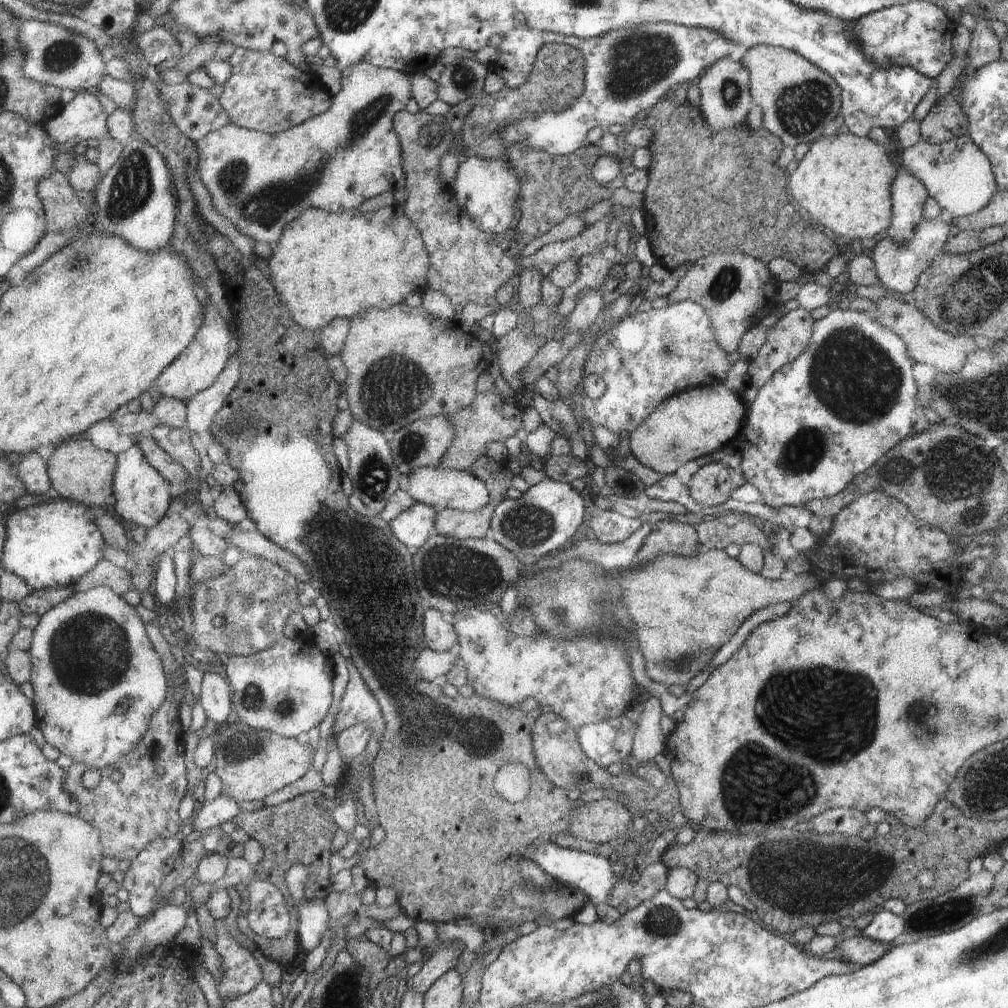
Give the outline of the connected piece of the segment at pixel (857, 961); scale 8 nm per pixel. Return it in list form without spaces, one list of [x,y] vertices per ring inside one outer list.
[[[858,933],[845,940],[839,938],[836,941],[834,948],[838,950],[839,958],[848,962],[852,967],[872,964],[885,954],[885,950],[889,950],[889,945],[873,942]]]

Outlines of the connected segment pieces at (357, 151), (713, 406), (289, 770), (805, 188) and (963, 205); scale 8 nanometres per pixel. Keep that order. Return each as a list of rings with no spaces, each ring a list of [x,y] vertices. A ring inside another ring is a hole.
[[[369,62],[351,64],[345,68],[341,68],[341,72],[342,90],[334,96],[332,108],[327,113],[307,120],[305,124],[295,126],[295,128],[291,128],[291,130],[287,130],[287,132],[281,134],[271,135],[247,130],[247,128],[230,123],[225,129],[211,133],[203,141],[197,143],[201,154],[201,162],[198,164],[200,179],[211,194],[212,204],[216,211],[223,217],[226,217],[241,235],[246,235],[253,239],[253,241],[265,241],[273,248],[279,245],[281,238],[284,237],[285,226],[291,220],[301,218],[311,208],[339,214],[347,210],[360,209],[366,201],[376,198],[385,192],[394,193],[397,190],[401,190],[401,188],[406,189],[407,176],[404,170],[404,155],[393,120],[400,111],[405,111],[405,106],[407,106],[409,98],[412,98],[412,80],[410,76],[402,70],[397,71],[391,68],[379,67]]]
[[[726,386],[695,387],[663,401],[656,412],[630,433],[631,454],[661,474],[676,474],[689,461],[722,448],[737,436],[745,422],[747,405]]]
[[[246,722],[226,723],[219,727],[213,735],[216,746],[216,760],[212,770],[222,781],[221,794],[227,795],[237,802],[239,800],[264,800],[266,796],[278,790],[284,789],[287,785],[303,778],[308,770],[313,768],[313,756],[318,752],[309,748],[305,738],[290,739],[267,731],[251,728]]]
[[[839,132],[829,138],[815,140],[807,154],[789,174],[789,192],[799,202],[799,211],[819,228],[829,229],[837,238],[871,238],[883,235],[890,225],[890,184],[897,174],[895,167],[882,146],[867,137]]]
[[[968,135],[941,144],[919,140],[901,152],[901,168],[921,182],[928,196],[935,200],[948,218],[962,217],[981,210],[997,190],[988,158]]]

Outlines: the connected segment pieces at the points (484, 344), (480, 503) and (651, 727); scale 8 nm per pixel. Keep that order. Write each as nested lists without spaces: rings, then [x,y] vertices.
[[[399,304],[399,306],[392,306],[389,310],[371,308],[371,310],[364,310],[361,314],[356,314],[351,318],[352,322],[349,336],[346,340],[345,348],[340,354],[342,361],[345,362],[349,378],[346,379],[347,390],[346,396],[349,404],[349,410],[354,416],[354,419],[364,422],[367,426],[381,431],[390,441],[395,431],[405,428],[412,422],[417,422],[420,418],[433,417],[435,415],[448,416],[451,412],[467,408],[471,406],[478,397],[478,380],[481,374],[489,370],[491,364],[498,363],[498,339],[492,333],[488,333],[481,328],[480,325],[472,325],[463,321],[460,316],[455,316],[450,319],[442,319],[433,316],[425,306],[409,306],[409,304]]]
[[[443,466],[421,467],[415,469],[410,475],[407,491],[415,498],[417,503],[431,505],[440,509],[455,509],[473,512],[489,504],[490,492],[488,486],[471,471],[448,469]]]
[[[649,697],[641,703],[643,712],[641,720],[637,722],[633,756],[638,762],[652,763],[657,754],[665,753],[668,739],[661,730],[663,718],[662,700]]]

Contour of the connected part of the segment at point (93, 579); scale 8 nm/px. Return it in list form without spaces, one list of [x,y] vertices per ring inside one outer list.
[[[104,558],[99,561],[99,564],[74,586],[77,593],[91,590],[95,587],[109,587],[117,594],[123,596],[132,588],[132,576],[124,568],[113,564],[109,559]]]

